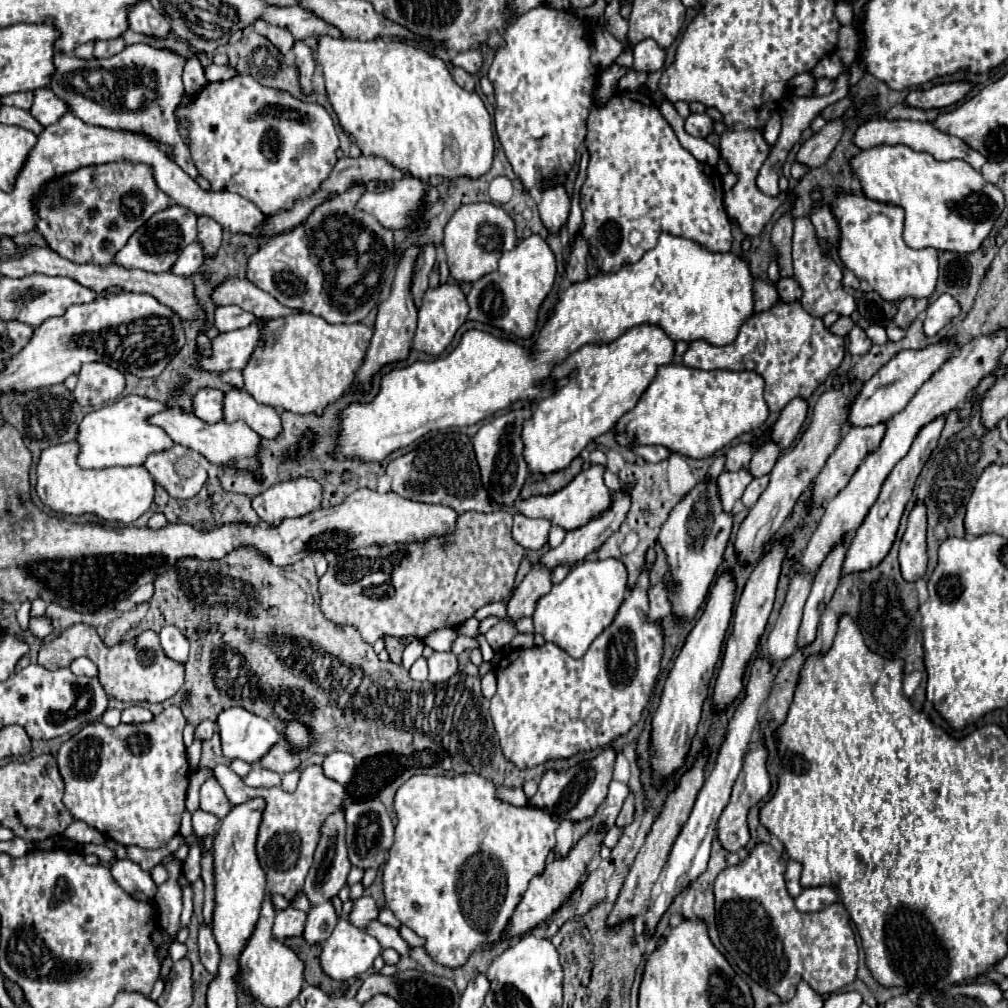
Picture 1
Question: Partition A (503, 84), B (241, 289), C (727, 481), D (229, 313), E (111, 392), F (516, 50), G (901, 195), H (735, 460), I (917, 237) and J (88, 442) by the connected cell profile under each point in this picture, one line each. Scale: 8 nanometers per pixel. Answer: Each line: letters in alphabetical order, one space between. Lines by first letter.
A F
B
C
D
E
G I
H
J

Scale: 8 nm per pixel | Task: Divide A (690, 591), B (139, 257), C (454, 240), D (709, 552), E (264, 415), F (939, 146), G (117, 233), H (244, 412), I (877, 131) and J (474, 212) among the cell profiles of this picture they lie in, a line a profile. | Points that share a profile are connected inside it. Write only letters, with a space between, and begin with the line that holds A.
A D
B
C J
E H
F I
G

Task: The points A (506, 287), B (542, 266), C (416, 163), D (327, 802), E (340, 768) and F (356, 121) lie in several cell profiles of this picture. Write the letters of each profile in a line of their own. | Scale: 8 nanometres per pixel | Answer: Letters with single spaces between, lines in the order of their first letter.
A B
C F
D
E

